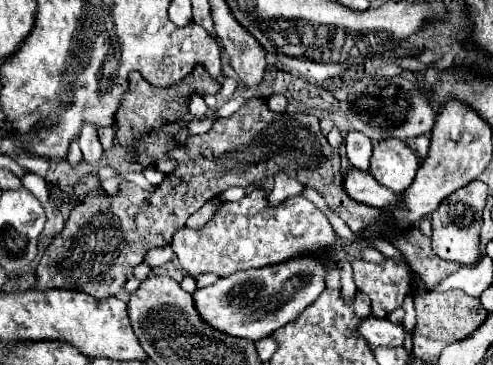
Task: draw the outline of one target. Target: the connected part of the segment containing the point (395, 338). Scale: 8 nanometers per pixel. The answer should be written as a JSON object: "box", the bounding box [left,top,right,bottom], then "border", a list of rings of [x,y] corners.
{"box":[357,314,403,348],"border":[[[373,314],[365,316],[359,326],[357,326],[357,332],[367,340],[367,344],[371,348],[379,348],[379,346],[387,346],[387,348],[393,348],[393,346],[403,346],[403,328],[395,322],[389,322],[387,318],[377,318]]]}

